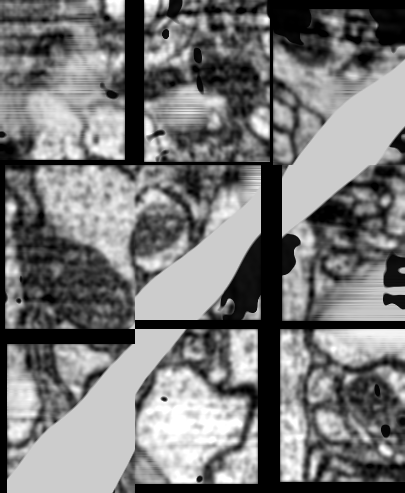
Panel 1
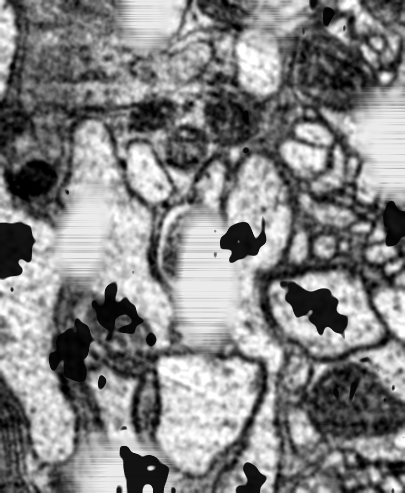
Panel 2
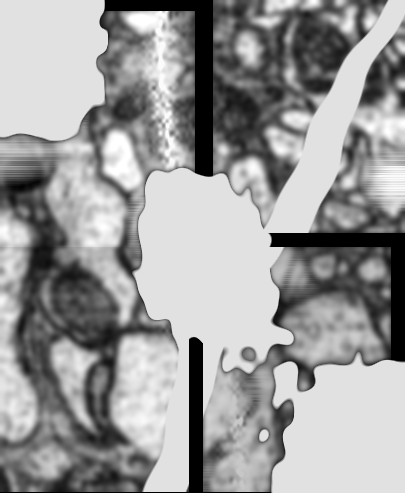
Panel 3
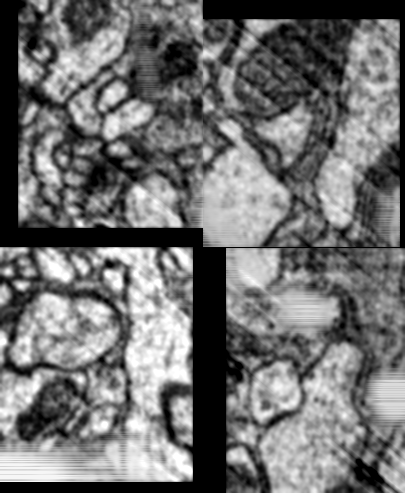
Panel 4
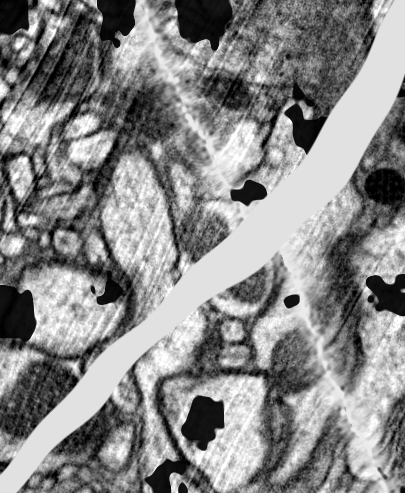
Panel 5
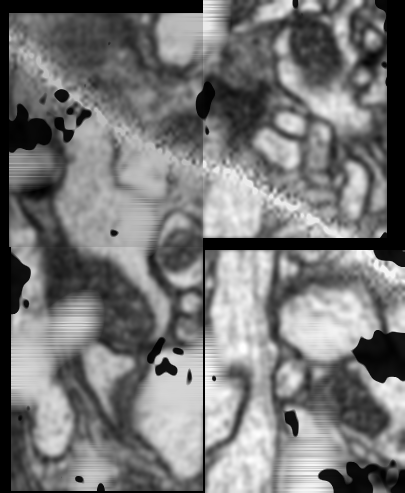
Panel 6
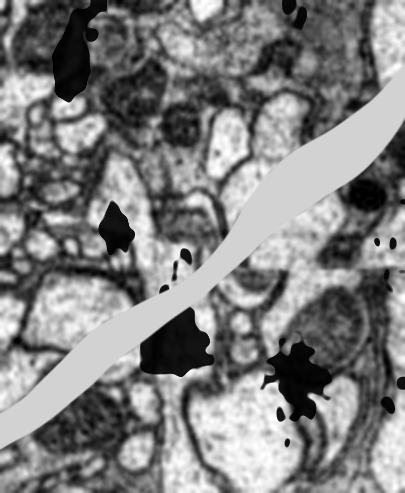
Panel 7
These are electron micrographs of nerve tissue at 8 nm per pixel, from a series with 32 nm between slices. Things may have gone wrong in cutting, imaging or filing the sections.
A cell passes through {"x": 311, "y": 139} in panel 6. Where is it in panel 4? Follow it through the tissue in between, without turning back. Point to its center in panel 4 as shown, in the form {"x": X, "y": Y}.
{"x": 87, "y": 121}

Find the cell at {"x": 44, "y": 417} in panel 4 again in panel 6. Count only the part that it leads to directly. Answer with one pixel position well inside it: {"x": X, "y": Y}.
{"x": 372, "y": 401}

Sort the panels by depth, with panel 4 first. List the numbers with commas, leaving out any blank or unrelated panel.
4, 1, 6, 7, 3, 5, 2

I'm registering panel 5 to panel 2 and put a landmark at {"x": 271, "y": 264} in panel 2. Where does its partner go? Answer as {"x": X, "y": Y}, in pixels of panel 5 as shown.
{"x": 125, "y": 263}

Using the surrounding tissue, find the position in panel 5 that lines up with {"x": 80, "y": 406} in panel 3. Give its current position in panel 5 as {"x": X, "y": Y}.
{"x": 302, "y": 445}

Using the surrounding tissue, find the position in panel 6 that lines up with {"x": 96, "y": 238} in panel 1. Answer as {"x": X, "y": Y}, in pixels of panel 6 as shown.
{"x": 113, "y": 247}

